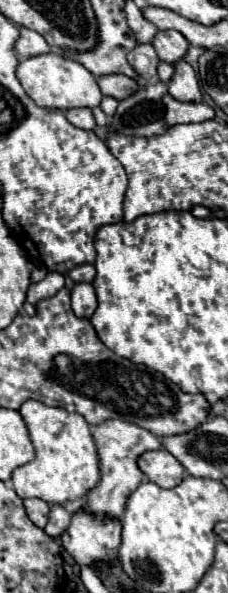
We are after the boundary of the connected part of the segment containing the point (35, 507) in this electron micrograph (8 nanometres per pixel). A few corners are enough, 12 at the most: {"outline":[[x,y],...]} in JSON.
{"outline":[[25,499],[33,525],[43,529],[49,505],[41,499]]}

